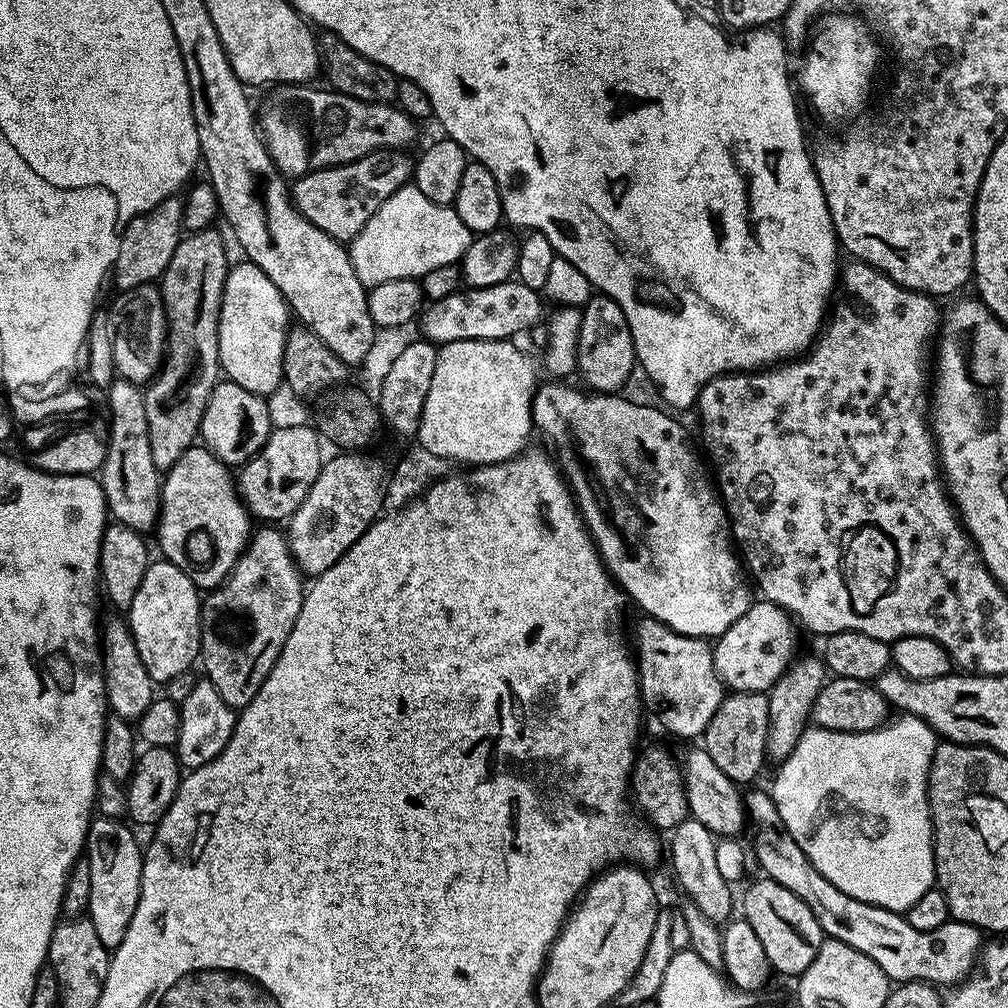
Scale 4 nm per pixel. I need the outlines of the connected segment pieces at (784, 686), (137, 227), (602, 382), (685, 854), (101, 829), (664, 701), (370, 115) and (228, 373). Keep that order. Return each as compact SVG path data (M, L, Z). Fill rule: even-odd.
M819 655L793 659L787 670L774 682L768 697L768 751L769 761L782 762L798 746L804 729L809 727L812 707L826 683L826 665Z
M176 198L163 200L159 208L152 209L147 215L133 217L130 223L132 240L125 239L116 255L114 276L116 272L117 289L137 288L159 281L166 266L170 266L170 258L174 258L174 250L181 242L183 222L184 205Z
M603 294L593 295L584 305L584 317L578 334L578 350L576 351L576 372L589 389L600 394L612 394L628 380L632 368L637 367L636 351L632 345L630 326L616 303Z
M691 818L681 822L677 828L671 829L672 836L672 872L680 883L680 888L687 899L697 904L707 918L715 922L724 922L733 915L732 890L733 885L722 878L717 869L717 859L714 858L717 837L712 835L702 822Z
M96 818L88 825L86 859L90 868L90 900L86 916L91 920L94 931L98 933L98 939L102 942L102 946L106 946L109 950L116 949L122 942L122 938L126 938L126 929L130 926L130 918L134 918L134 906L138 906L144 858L142 844L136 841L136 836L131 830L133 831L123 819Z
M640 618L636 624L634 663L643 707L660 719L666 731L684 740L703 737L714 710L718 710L726 695L723 682L716 678L712 650L707 639L683 636L657 620Z
M281 84L273 87L272 92L258 108L258 127L270 158L281 174L288 178L299 178L317 168L332 168L336 164L349 164L371 152L383 148L393 150L411 149L416 140L417 121L409 118L395 103L379 104L362 102L350 98L341 92L334 92L327 87L301 86L299 84Z
M251 262L233 263L224 283L218 322L218 350L223 375L247 392L265 398L284 378L284 346L288 341L290 309L284 295Z

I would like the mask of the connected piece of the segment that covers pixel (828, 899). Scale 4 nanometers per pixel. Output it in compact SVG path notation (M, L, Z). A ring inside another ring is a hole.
M745 791L743 797L750 832L752 828L750 852L753 857L756 855L764 871L761 873L767 879L778 882L778 886L786 886L790 894L798 894L798 898L810 906L810 914L818 918L818 926L822 926L827 939L854 946L858 954L866 954L870 962L878 962L889 981L896 984L923 980L933 986L955 986L963 984L973 975L977 967L976 955L982 952L981 929L949 918L942 926L938 926L938 930L914 930L907 915L891 912L870 902L858 902L858 898L842 894L842 890L838 890L834 882L826 882L826 878L814 870L810 858L802 854L802 846L798 846L798 842L794 842L794 834L786 830L786 822L782 822L782 814L778 814L778 806L767 791Z

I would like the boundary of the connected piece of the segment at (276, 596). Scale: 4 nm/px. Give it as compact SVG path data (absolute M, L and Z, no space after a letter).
M264 526L251 537L250 543L232 567L232 575L215 590L203 597L200 606L200 654L199 663L204 663L203 675L222 694L222 702L233 710L245 708L262 686L266 674L274 666L304 601L306 591L302 573L292 560L288 538L279 527Z

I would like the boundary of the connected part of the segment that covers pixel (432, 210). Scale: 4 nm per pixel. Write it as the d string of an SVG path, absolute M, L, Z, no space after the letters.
M416 185L400 187L378 208L364 224L364 229L350 241L348 257L352 260L354 274L364 283L365 289L380 286L394 280L421 279L440 266L459 263L470 246L473 233L458 218L455 207L438 204L418 190Z

